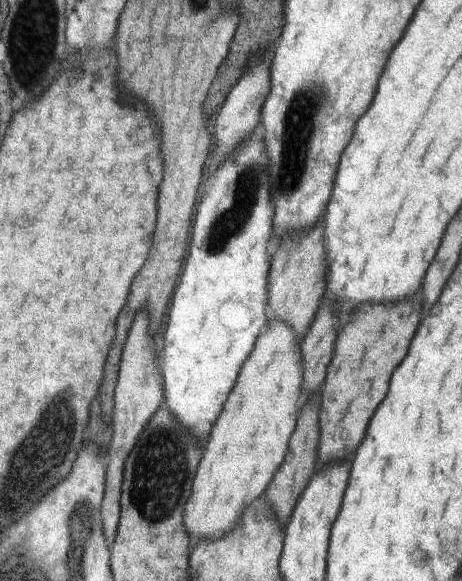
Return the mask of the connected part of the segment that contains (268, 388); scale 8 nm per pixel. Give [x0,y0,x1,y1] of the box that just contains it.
[183,318,304,544]

